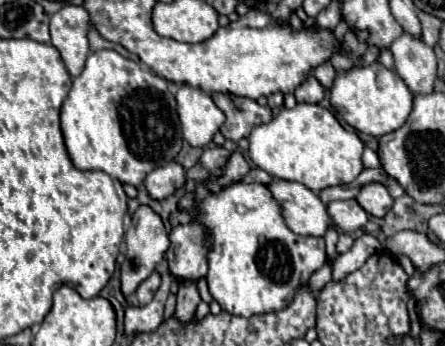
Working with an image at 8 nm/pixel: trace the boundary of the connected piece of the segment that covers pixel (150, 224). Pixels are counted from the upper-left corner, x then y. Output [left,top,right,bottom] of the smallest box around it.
[120,205,170,299]

